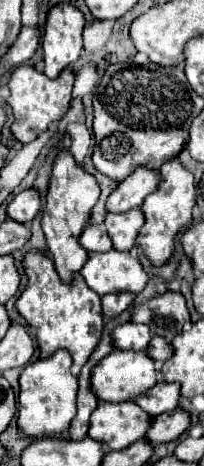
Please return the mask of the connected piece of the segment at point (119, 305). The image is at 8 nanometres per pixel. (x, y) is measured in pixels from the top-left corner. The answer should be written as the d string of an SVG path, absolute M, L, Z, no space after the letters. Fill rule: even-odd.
M120 292L120 294L106 294L102 296L102 316L108 318L118 318L134 300L134 294Z

